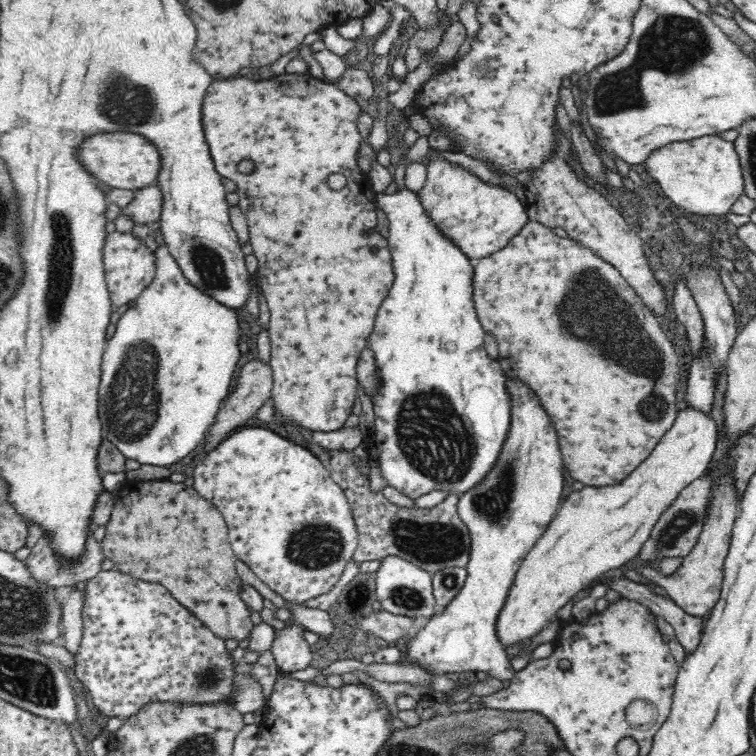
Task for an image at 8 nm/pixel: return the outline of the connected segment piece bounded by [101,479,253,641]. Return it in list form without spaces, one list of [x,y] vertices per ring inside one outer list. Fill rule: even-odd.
[[[128,480],[114,495],[114,507],[105,529],[102,554],[104,559],[114,563],[114,569],[165,586],[182,606],[208,622],[210,630],[220,637],[249,640],[253,624],[250,611],[240,597],[243,584],[234,567],[236,556],[231,548],[228,526],[216,505],[200,496],[193,487],[171,480]]]

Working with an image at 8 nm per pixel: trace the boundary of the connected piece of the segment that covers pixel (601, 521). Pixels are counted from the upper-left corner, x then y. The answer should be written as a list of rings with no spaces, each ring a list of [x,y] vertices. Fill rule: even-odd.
[[[684,408],[650,456],[625,479],[608,486],[585,485],[569,494],[522,562],[498,616],[498,637],[504,648],[532,638],[578,592],[638,555],[662,514],[713,461],[717,428],[706,412]]]

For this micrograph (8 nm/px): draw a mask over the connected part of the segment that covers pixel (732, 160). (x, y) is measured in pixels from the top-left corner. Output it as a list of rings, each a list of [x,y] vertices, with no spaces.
[[[717,135],[690,142],[672,142],[656,150],[644,165],[675,205],[695,215],[723,217],[738,198],[746,195],[744,171],[734,141]]]

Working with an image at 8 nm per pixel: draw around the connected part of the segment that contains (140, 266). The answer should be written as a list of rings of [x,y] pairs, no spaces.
[[[115,230],[107,233],[103,238],[102,254],[106,287],[110,294],[111,303],[116,309],[129,307],[129,302],[134,301],[136,297],[142,294],[142,290],[154,278],[153,251],[150,251],[146,243],[134,238],[130,232],[118,232]]]

